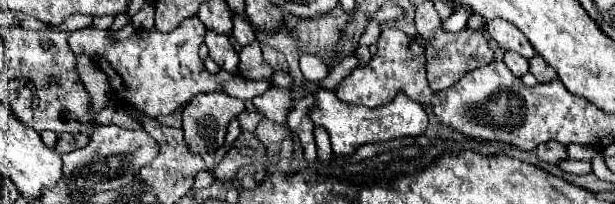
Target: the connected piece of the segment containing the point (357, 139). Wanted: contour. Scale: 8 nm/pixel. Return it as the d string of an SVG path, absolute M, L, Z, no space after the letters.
M319 88L314 92L314 103L309 110L313 123L327 130L335 154L353 154L361 144L385 142L399 136L417 136L427 128L427 114L421 104L409 100L405 94L397 96L393 102L381 108L365 108L359 104L349 104L337 98L335 92Z

